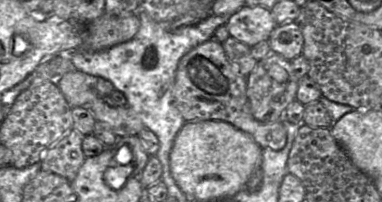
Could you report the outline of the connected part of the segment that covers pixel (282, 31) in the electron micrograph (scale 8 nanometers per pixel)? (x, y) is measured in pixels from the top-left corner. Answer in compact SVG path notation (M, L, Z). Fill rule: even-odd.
M297 21L276 25L269 37L272 53L291 61L303 50L304 38Z

